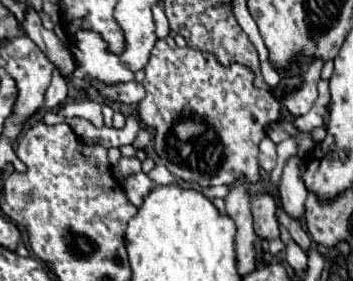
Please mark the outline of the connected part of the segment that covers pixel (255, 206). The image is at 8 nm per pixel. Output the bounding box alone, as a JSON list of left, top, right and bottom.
[250,194,278,240]

